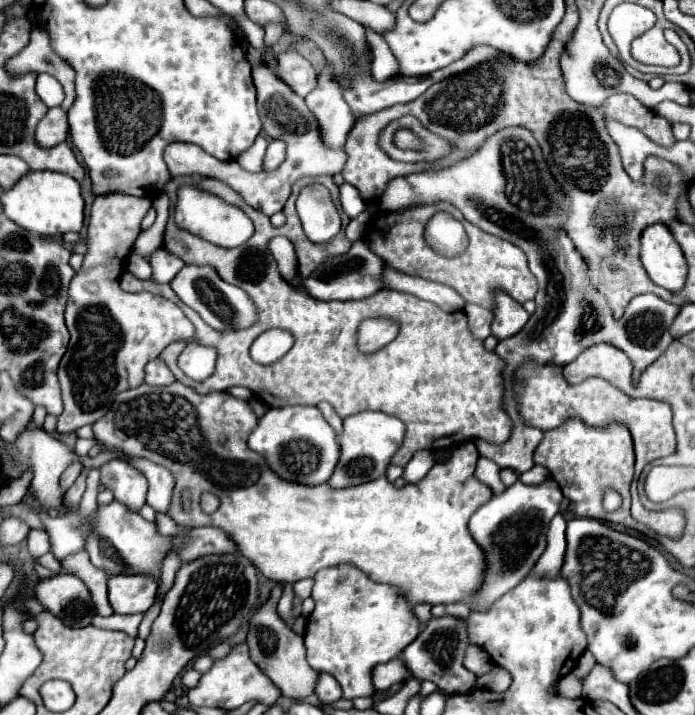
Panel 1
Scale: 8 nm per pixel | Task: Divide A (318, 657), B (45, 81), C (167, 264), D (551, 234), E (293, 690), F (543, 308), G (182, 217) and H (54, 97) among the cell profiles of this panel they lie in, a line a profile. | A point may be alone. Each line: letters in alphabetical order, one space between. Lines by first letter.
A
B H
C
D F
E
G

